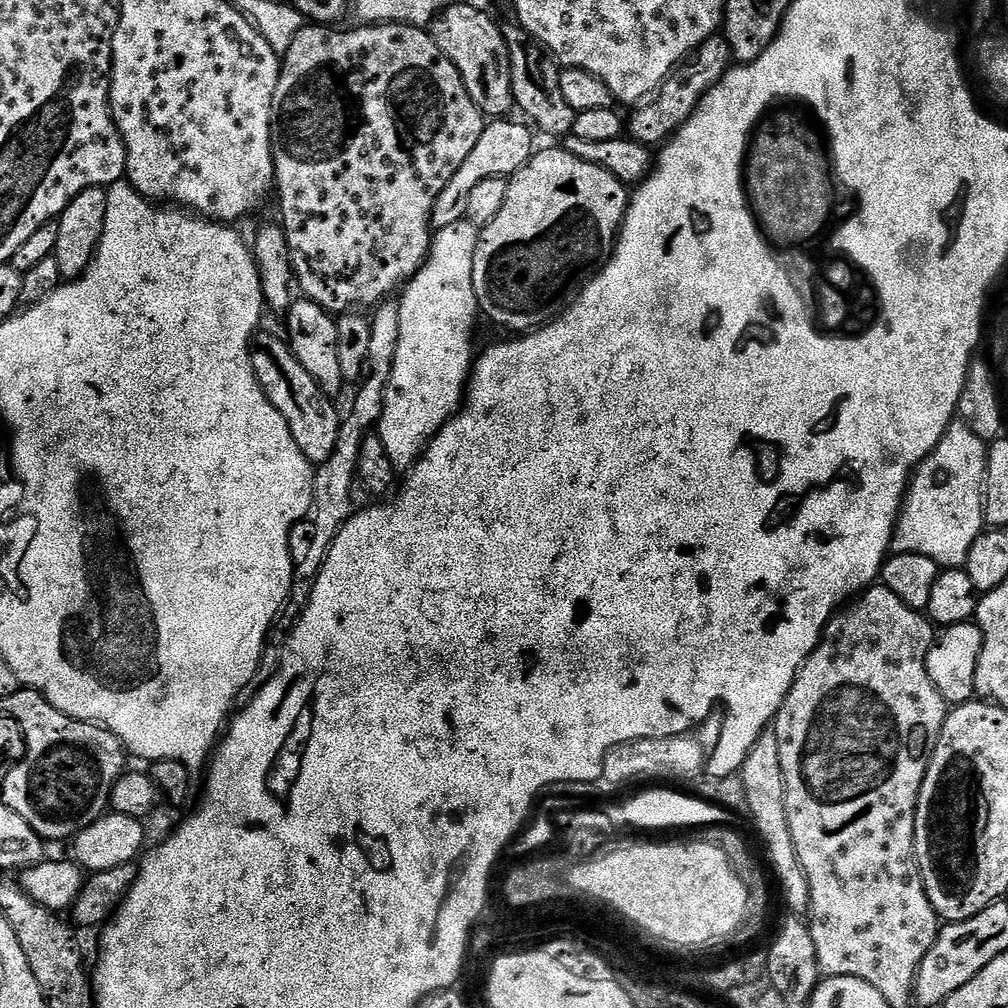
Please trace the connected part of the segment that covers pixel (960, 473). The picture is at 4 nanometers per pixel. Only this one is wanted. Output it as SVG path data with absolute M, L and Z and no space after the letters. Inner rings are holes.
M954 422L946 430L942 442L932 451L912 473L907 493L904 497L900 519L895 532L892 533L893 553L909 552L910 554L926 554L926 558L934 558L941 569L963 568L970 554L970 546L985 531L984 518L984 486L988 475L988 448L985 441L970 430L963 422Z

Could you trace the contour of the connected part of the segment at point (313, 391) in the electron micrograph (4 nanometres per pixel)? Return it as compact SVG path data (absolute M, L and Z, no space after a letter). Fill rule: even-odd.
M257 335L252 345L252 365L266 398L270 398L274 410L286 418L286 426L290 426L290 434L294 434L298 450L302 450L302 454L306 454L314 466L326 462L326 458L334 454L334 442L338 442L342 412L336 409L337 401L324 395L318 382L310 378L310 373L302 366L302 362L294 358L287 339Z

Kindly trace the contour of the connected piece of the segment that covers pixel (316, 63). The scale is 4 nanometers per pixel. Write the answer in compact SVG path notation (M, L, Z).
M305 23L303 28L294 34L290 46L282 53L282 67L278 78L278 90L274 90L274 106L272 107L272 153L274 154L274 170L276 171L275 193L280 194L279 223L288 239L291 251L299 258L293 259L292 270L302 291L303 299L312 300L318 306L333 314L348 314L353 310L372 310L384 303L393 294L399 293L418 274L418 270L428 259L428 251L432 249L432 211L450 178L458 174L462 162L470 158L470 150L482 138L482 130L486 117L480 107L470 98L466 86L462 82L462 74L442 54L442 50L434 42L431 31L416 28L413 24L364 24L348 28Z

